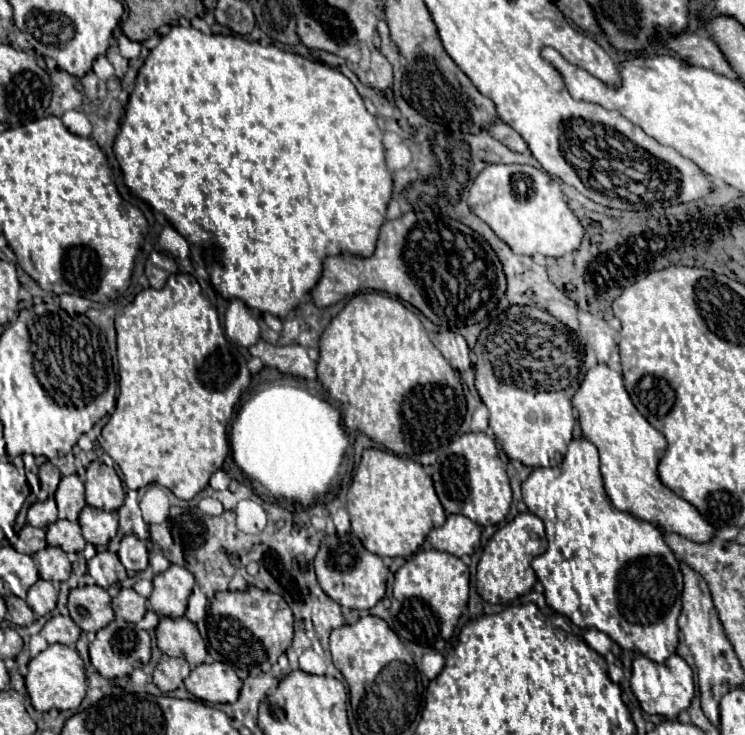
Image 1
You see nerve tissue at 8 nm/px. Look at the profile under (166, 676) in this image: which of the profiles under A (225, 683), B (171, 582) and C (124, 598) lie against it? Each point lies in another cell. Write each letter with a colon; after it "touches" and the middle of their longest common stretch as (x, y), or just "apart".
A: touches (186, 677)
B: apart
C: apart

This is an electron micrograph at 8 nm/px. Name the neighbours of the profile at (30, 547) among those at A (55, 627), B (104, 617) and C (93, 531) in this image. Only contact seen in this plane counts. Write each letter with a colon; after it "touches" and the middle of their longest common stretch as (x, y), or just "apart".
A: apart
B: apart
C: apart

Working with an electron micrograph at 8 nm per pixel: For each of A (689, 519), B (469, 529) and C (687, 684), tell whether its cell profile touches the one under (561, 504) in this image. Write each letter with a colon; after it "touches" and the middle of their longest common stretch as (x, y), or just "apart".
A: touches (607, 493)
B: apart
C: touches (654, 661)

